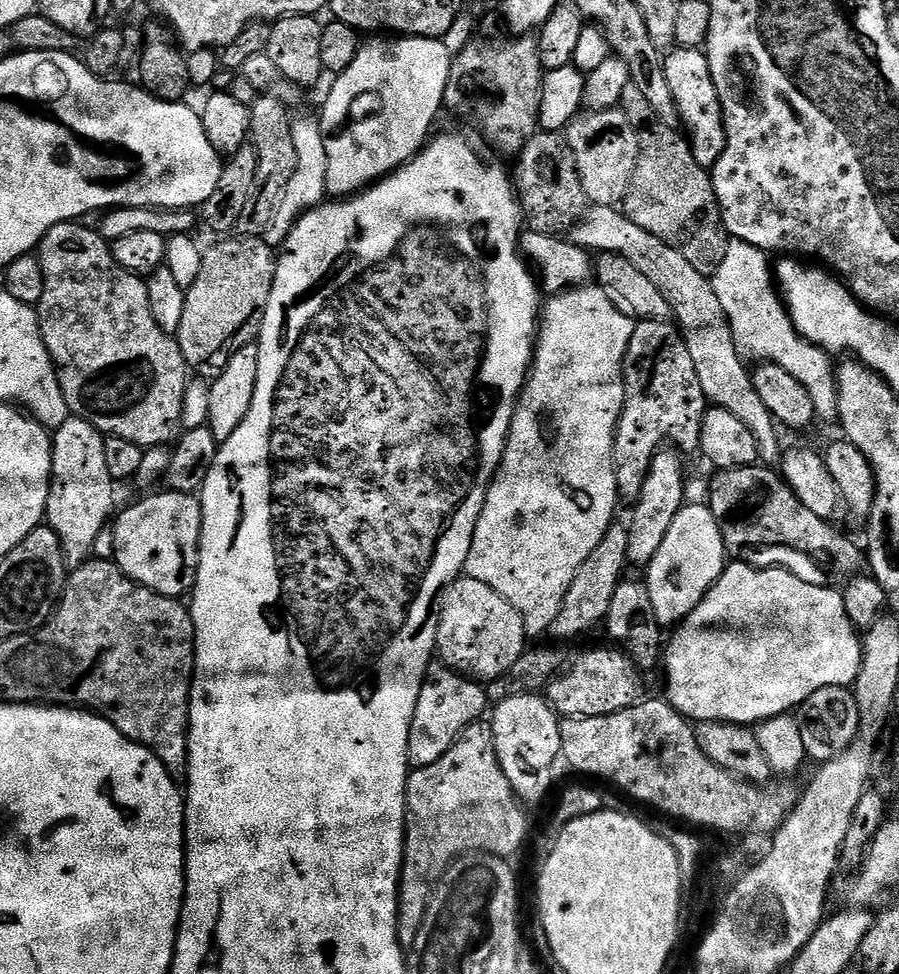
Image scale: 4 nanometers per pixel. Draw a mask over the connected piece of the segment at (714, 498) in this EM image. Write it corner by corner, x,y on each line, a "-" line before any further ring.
751,464
745,468
726,468
715,475
706,503
720,524
720,533
729,549
744,548
747,544
793,548
804,556
813,556
826,571
841,578
857,575
865,567
861,545
859,548
846,533
839,532
832,520
818,518
810,506
802,506
779,471

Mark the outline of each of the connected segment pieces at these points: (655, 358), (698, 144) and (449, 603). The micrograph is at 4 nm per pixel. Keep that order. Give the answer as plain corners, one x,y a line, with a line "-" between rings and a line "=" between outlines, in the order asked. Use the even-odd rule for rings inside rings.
668,320
639,321
634,334
630,338
628,352
624,355
624,409
616,427
616,441
614,442
614,450
612,451
612,457
616,460
616,491
621,501
628,500
628,502
635,502
639,498
644,479
647,476
648,467
651,466
651,460
654,459
662,446
669,443
667,440
673,440
671,443
684,454
687,454
687,452
695,453
699,449
700,435
702,434
702,426
704,425
704,414
708,411
709,407
708,400
702,394
702,382
698,382
698,373
694,370
694,362
690,358
690,350
686,350
684,337
680,335
680,330
676,327
675,323
=
676,46
663,57
663,61
666,82
670,82
670,94
674,94
680,123
685,129
688,127
687,135
690,137
694,158
698,166
710,170
718,158
722,158
722,150
726,150
728,139
722,102
718,98
718,90
714,90
714,78
710,74
707,55
699,48
=
461,578
448,585
438,604
438,630
436,631
436,652
439,659
456,672
480,682
489,682
506,674
514,662
526,651
524,623
502,598
486,582

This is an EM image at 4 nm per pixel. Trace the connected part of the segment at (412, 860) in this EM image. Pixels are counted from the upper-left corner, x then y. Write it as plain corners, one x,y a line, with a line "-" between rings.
491,723
471,724
454,742
454,746
450,746
450,750
446,750
446,754
434,762
434,766
422,766
409,771
404,807
404,861
398,890
398,942
401,948
411,950
414,942
418,942
418,930
422,930
422,922
426,922
428,904
436,891
436,885
454,861
469,854
512,858
523,846
528,836
528,816
524,811
525,805
514,794
506,774
502,774

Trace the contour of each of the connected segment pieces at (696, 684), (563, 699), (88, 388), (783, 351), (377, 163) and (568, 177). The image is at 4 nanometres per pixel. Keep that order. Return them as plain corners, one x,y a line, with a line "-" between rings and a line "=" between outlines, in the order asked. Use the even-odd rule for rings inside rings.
729,563
721,576
716,579
714,586
698,602
698,606
685,618
681,620
676,632
671,633
666,644
666,651
662,656
662,669
664,676
668,679
668,693
666,699
674,706
689,722
722,722
723,724
743,724
745,726
756,726
761,721
772,719
784,713
791,713
805,704
811,696
818,694
818,690
827,688
848,688
856,683
862,658
864,657
864,646
861,633
850,622
846,614
844,597
839,591
832,588
823,588
820,584
811,584
784,568
751,568
748,564
=
616,646
592,648
584,652
572,665
565,667
555,676
546,689
546,699
557,716
581,716
598,718
602,714
614,714
641,703
644,692
644,680
636,663
627,652
=
80,222
55,224
40,239
38,259
42,266
42,278
46,278
46,286
42,289
42,298
38,305
40,317
40,333
46,342
46,350
56,368
56,377
62,386
62,394
66,398
69,413
88,420
105,436
126,438
126,442
134,442
139,448
162,448
171,445
181,435
180,419
182,418
182,398
186,398
186,386
190,379
190,369
182,350
178,346
175,335
164,332
158,322
154,322
154,313
150,311
150,294
143,275
126,270
114,258
112,246
95,228
87,228
=
729,239
726,258
722,258
722,266
718,266
718,270
710,277
714,294
718,294
722,310
726,310
738,351
749,361
777,364
786,370
786,374
794,374
794,378
798,378
798,382
810,390
810,398
814,398
819,419
835,425
840,415
833,357
800,335
784,307
774,279
773,265
768,265
768,260
769,253
763,252
761,248
=
421,36
372,38
361,43
354,62
345,72
339,73
324,100
324,109
318,113
324,130
326,146
326,178
324,190
329,197
347,198
373,185
378,180
413,160
428,143
432,123
444,108
446,82
450,78
453,53
448,52
443,39
431,40
=
537,130
526,141
514,163
514,183
531,231
551,236
571,233
589,203
582,190
582,178
578,178
578,162
574,162
574,150
570,150
567,135

